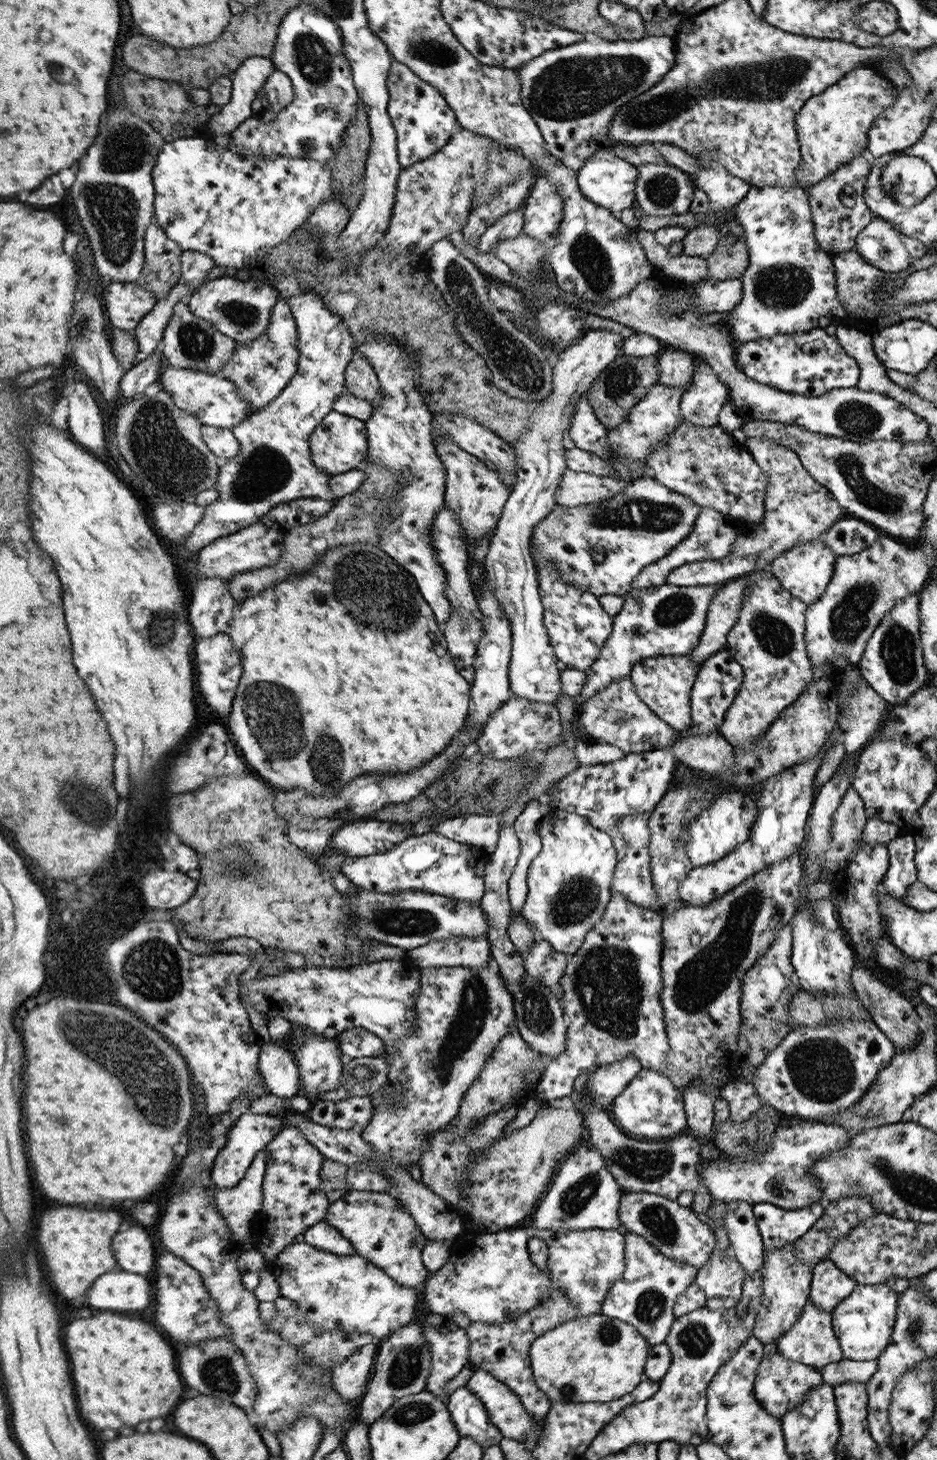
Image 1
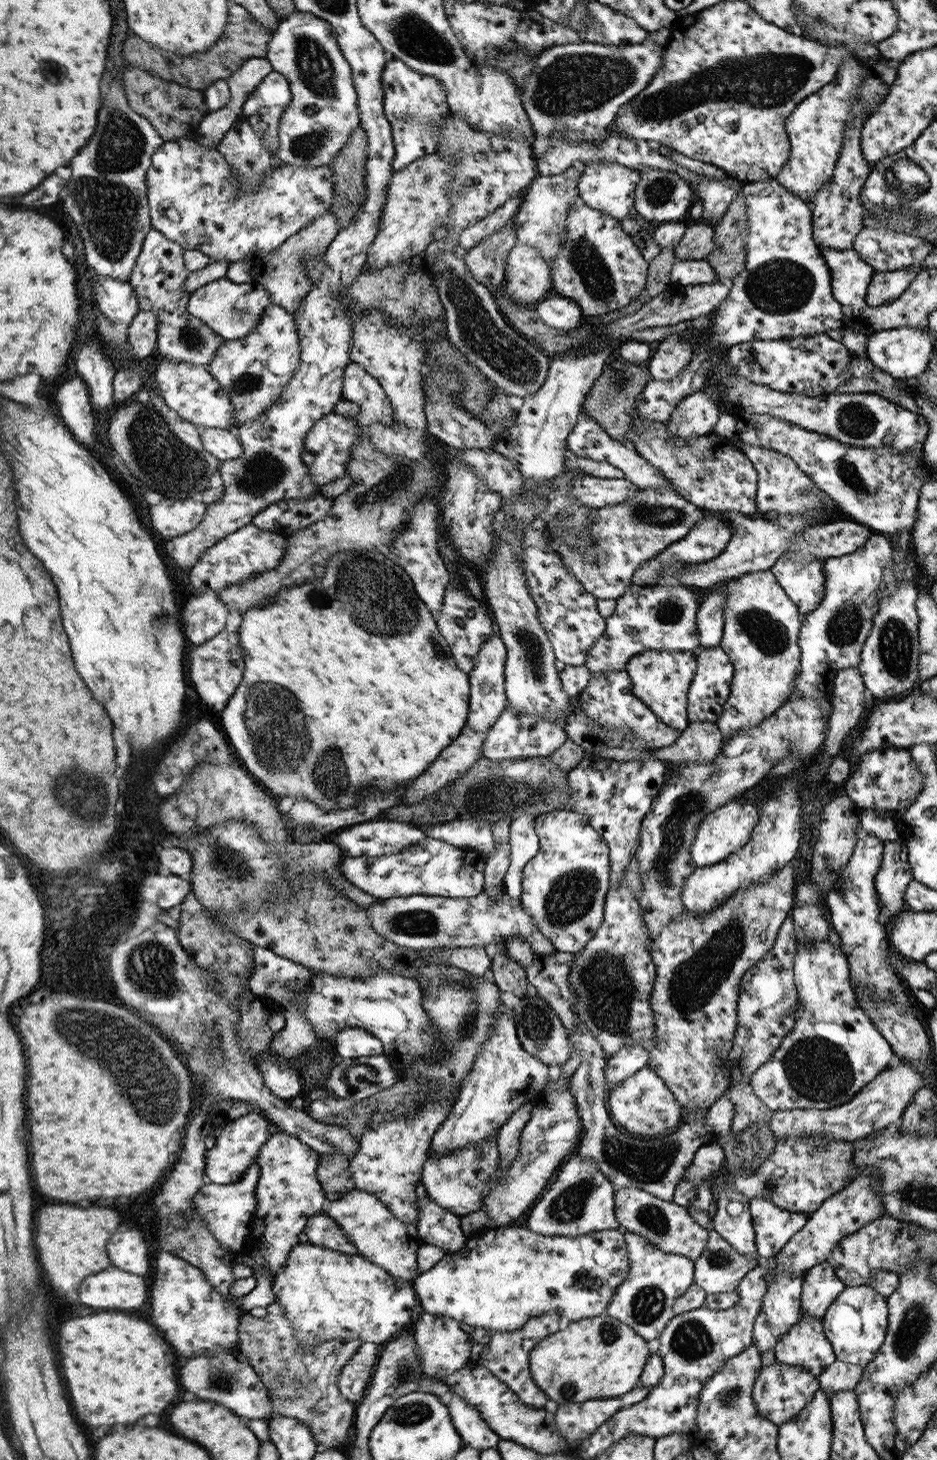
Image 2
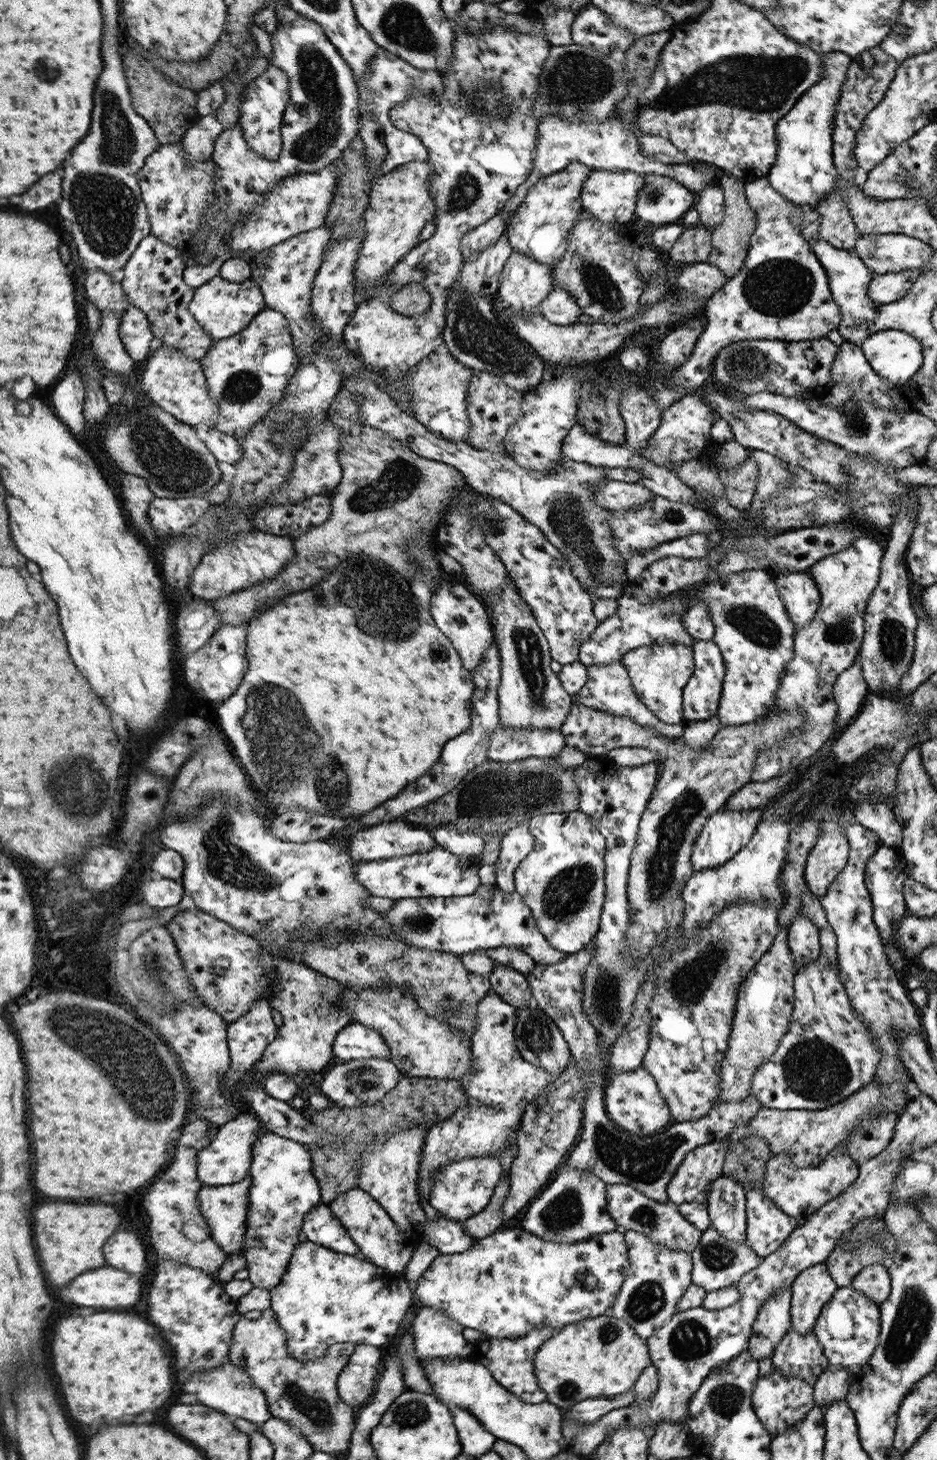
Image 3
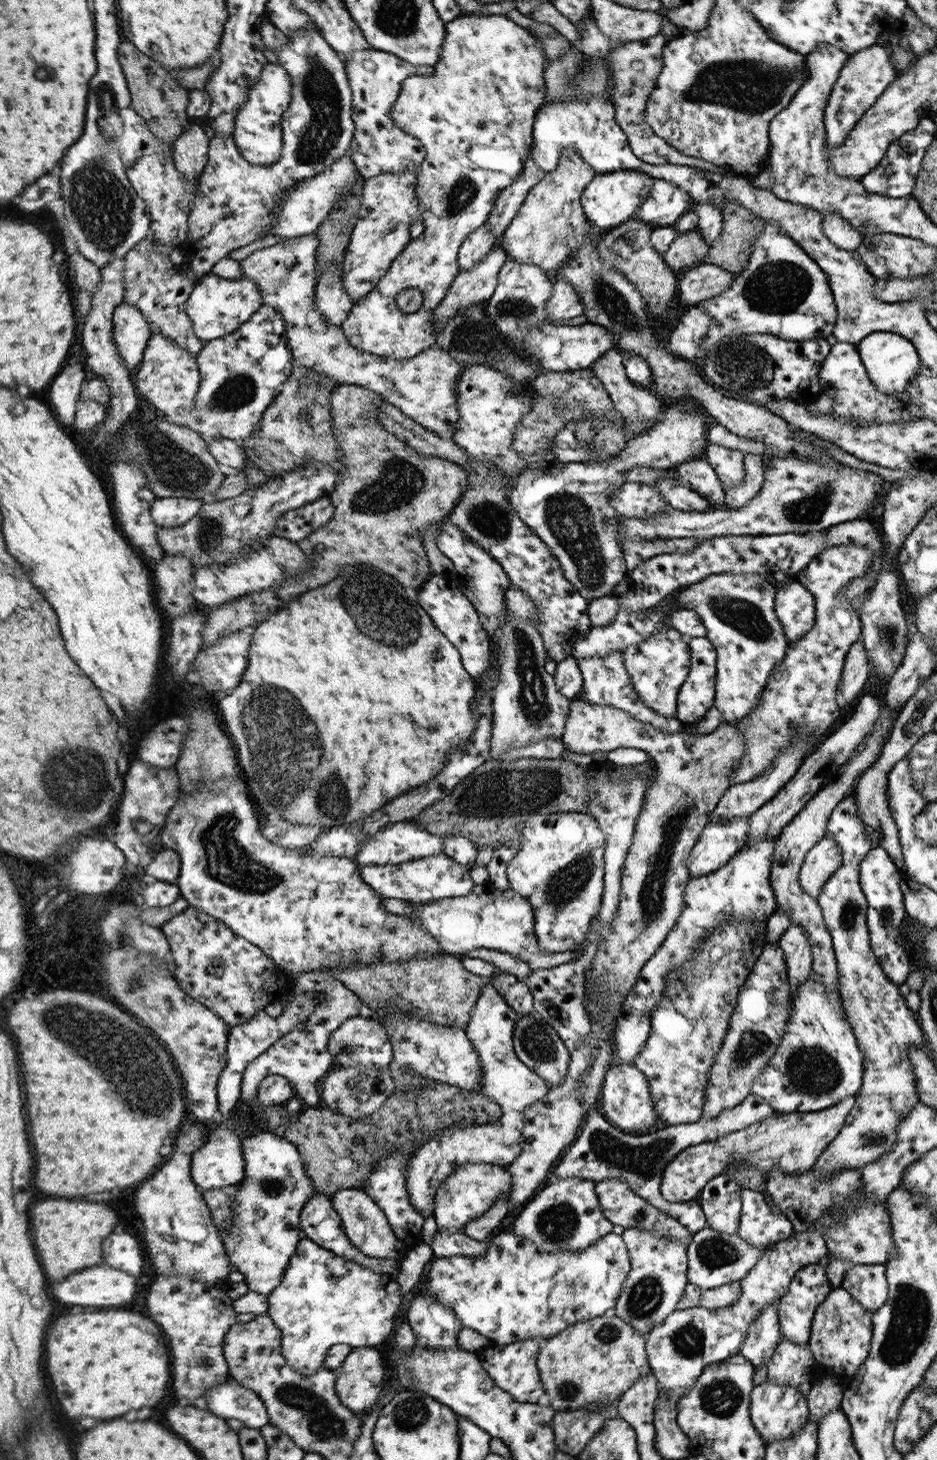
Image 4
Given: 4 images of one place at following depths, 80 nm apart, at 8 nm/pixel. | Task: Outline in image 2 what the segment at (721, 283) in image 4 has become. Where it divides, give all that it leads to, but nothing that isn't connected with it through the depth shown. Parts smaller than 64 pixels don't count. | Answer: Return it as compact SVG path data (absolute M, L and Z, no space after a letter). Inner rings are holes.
M679 260L671 268L671 282L675 285L710 284L718 279L707 260Z

